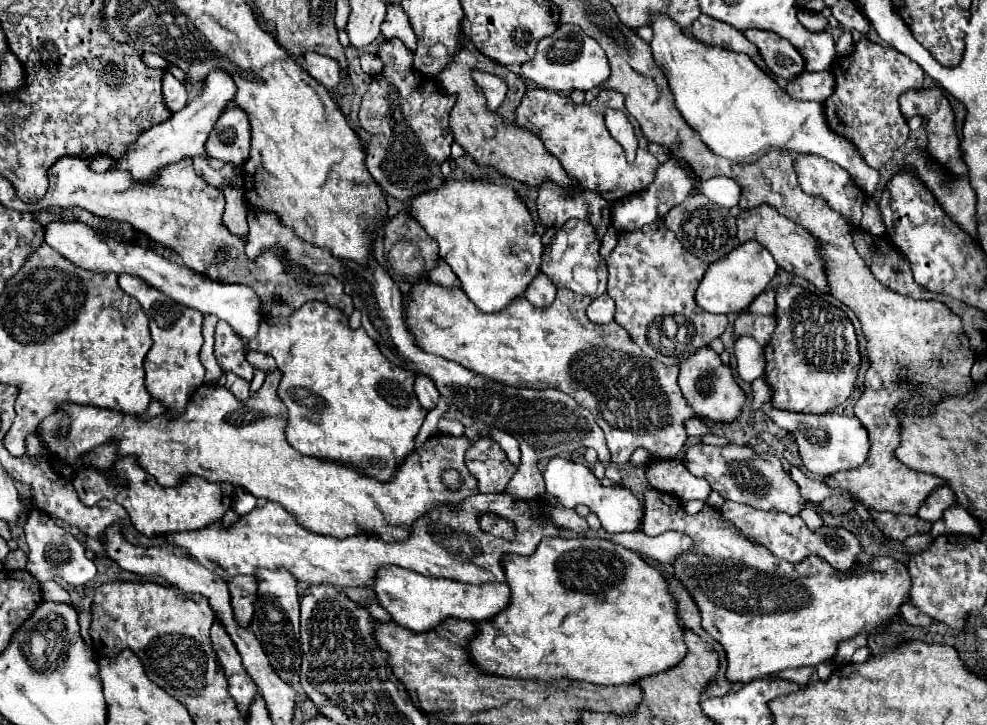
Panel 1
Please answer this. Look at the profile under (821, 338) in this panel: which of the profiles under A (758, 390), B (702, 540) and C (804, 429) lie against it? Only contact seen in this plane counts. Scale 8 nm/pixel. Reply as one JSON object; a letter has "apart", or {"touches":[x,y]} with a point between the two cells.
{"A":{"touches":[768,386]},"B":"apart","C":{"touches":[798,412]}}

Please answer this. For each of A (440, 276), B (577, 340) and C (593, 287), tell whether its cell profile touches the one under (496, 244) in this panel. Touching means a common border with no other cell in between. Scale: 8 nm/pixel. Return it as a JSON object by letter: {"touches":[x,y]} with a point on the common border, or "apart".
{"A":{"touches":[451,269]},"B":{"touches":[479,308]},"C":{"touches":[541,259]}}

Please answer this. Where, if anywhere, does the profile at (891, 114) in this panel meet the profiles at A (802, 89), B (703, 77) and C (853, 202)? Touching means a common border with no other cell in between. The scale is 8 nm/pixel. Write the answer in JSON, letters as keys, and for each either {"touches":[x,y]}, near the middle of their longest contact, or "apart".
{"A":{"touches":[832,85]},"B":{"touches":[846,141]},"C":"apart"}

